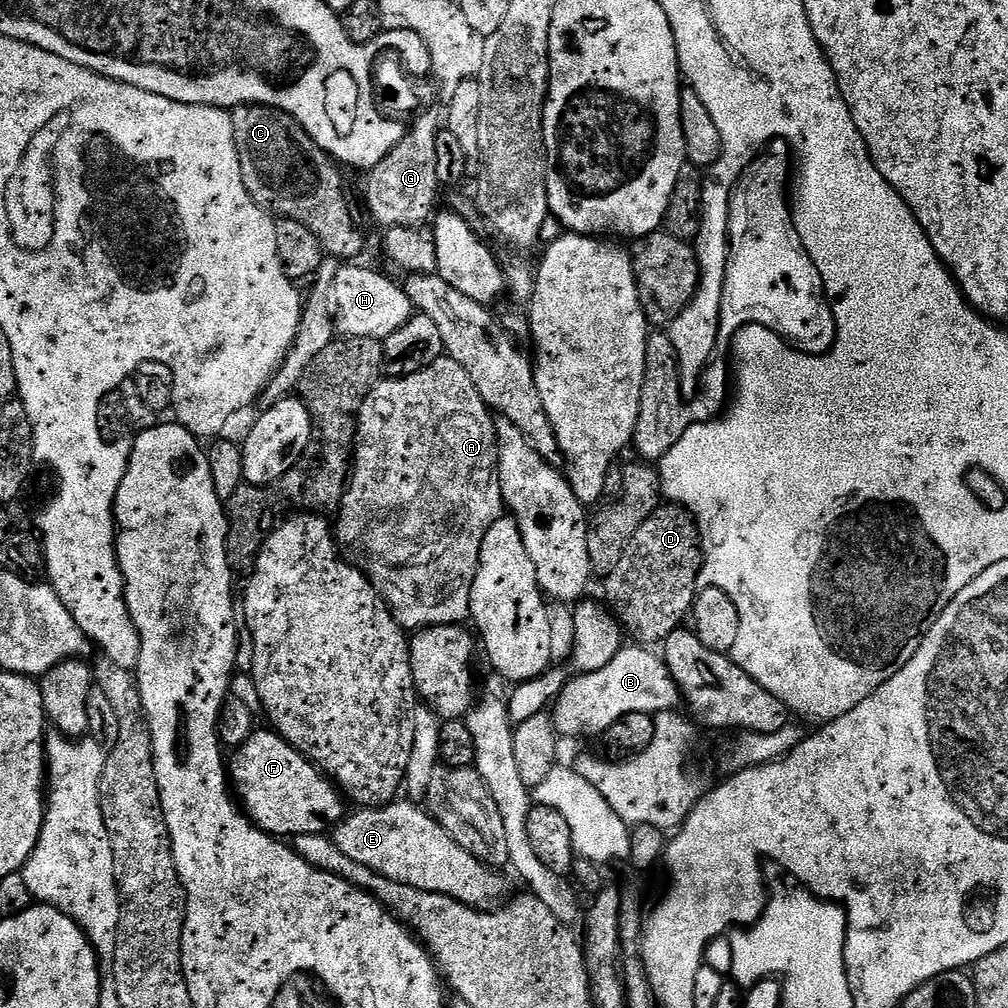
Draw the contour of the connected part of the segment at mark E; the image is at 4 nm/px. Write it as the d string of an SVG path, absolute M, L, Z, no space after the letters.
M412 802L400 803L379 808L361 807L353 816L352 813L345 815L331 833L332 841L351 861L370 866L370 870L394 878L394 882L406 882L406 886L449 896L481 910L492 910L505 903L508 884L496 873L499 871L462 850L423 807Z

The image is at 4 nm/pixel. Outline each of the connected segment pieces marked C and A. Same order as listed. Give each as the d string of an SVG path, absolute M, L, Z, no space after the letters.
M243 104L231 109L230 115L242 178L252 201L273 217L302 222L329 257L344 260L340 262L355 261L352 259L364 248L364 236L344 193L344 180L336 161L318 147L290 114L261 104Z
M442 358L413 376L381 379L360 407L356 426L354 463L350 468L350 483L344 494L344 502L338 509L340 521L335 521L334 535L349 557L356 556L352 557L355 563L368 577L368 581L374 585L376 593L392 609L392 616L400 623L401 628L419 630L444 625L463 625L469 619L470 590L478 574L480 551L482 542L486 538L486 530L490 530L490 526L494 526L494 522L505 515L505 512L504 495L500 489L496 420L484 399L478 394L478 390L474 390L474 382L470 382L470 374L466 374L466 370L458 366L458 362Z

